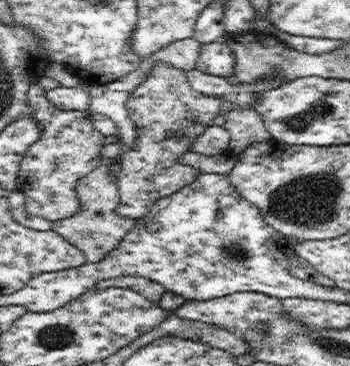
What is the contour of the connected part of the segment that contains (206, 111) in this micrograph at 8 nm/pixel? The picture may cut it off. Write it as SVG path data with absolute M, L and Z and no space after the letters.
M164 61L155 63L152 73L127 99L127 110L136 128L136 139L135 144L119 157L117 181L120 201L117 213L138 219L146 215L159 199L168 197L194 182L201 174L200 170L180 163L180 157L186 151L191 151L191 145L212 125L212 120L216 119L219 113L223 114L222 103L220 98L213 98L194 90L184 70Z

